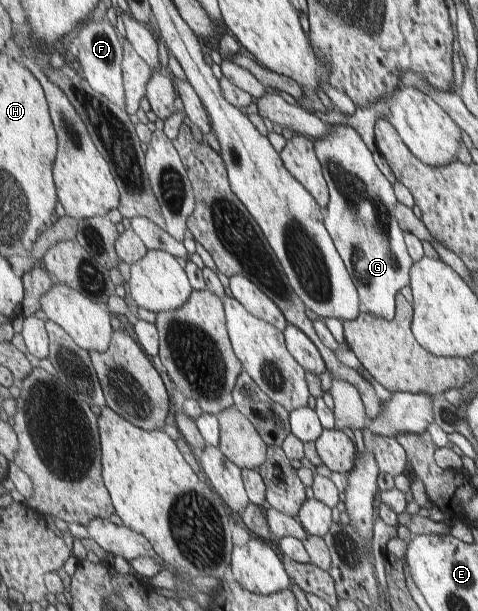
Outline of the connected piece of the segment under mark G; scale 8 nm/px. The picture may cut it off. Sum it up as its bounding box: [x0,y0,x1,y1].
[314,123,415,320]

